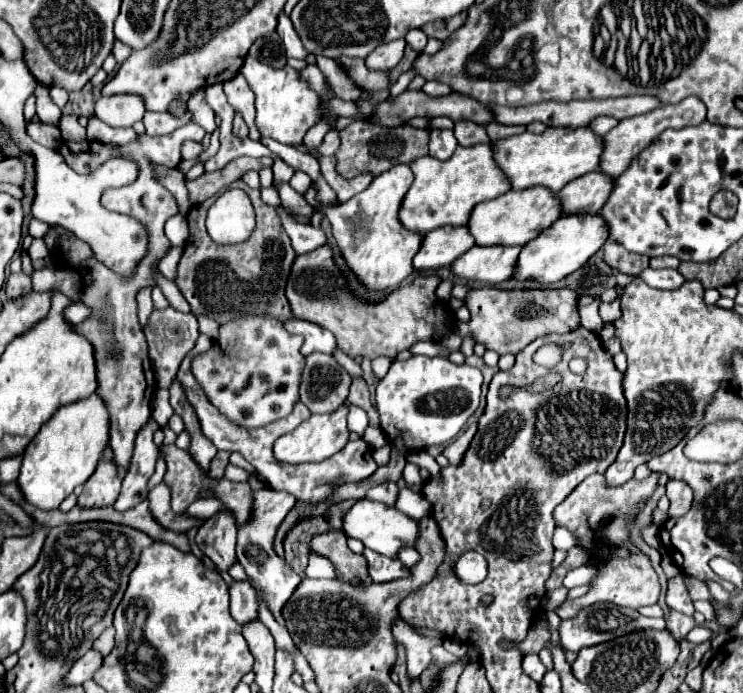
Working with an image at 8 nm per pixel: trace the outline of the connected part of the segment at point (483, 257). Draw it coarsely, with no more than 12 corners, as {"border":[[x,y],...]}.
{"border":[[472,247],[450,269],[496,285],[510,279],[522,247]]}

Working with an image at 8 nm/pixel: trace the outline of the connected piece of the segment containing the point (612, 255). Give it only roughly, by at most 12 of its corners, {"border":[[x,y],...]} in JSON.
{"border":[[614,241],[604,245],[604,261],[636,277],[648,257],[630,253]]}

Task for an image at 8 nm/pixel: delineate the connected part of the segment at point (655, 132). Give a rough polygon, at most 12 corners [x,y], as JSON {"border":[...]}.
{"border":[[698,97],[622,119],[602,137],[600,171],[618,177],[664,129],[698,125]]}

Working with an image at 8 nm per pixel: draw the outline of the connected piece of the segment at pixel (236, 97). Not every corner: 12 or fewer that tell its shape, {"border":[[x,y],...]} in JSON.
{"border":[[241,73],[224,82],[231,106],[259,141],[255,126],[255,95]]}

